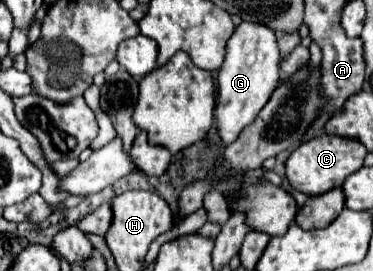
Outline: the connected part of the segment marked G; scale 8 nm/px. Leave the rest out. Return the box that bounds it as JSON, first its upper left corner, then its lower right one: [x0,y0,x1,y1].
[215,20,279,144]

